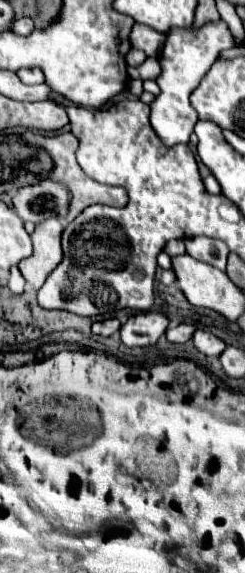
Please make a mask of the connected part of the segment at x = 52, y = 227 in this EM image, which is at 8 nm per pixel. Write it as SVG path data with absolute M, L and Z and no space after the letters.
M48 219L38 223L32 233L32 243L34 243L32 257L20 261L18 267L24 279L34 289L40 289L48 279L48 275L54 271L54 267L62 261L62 247L60 247L62 231L64 227L58 219Z

